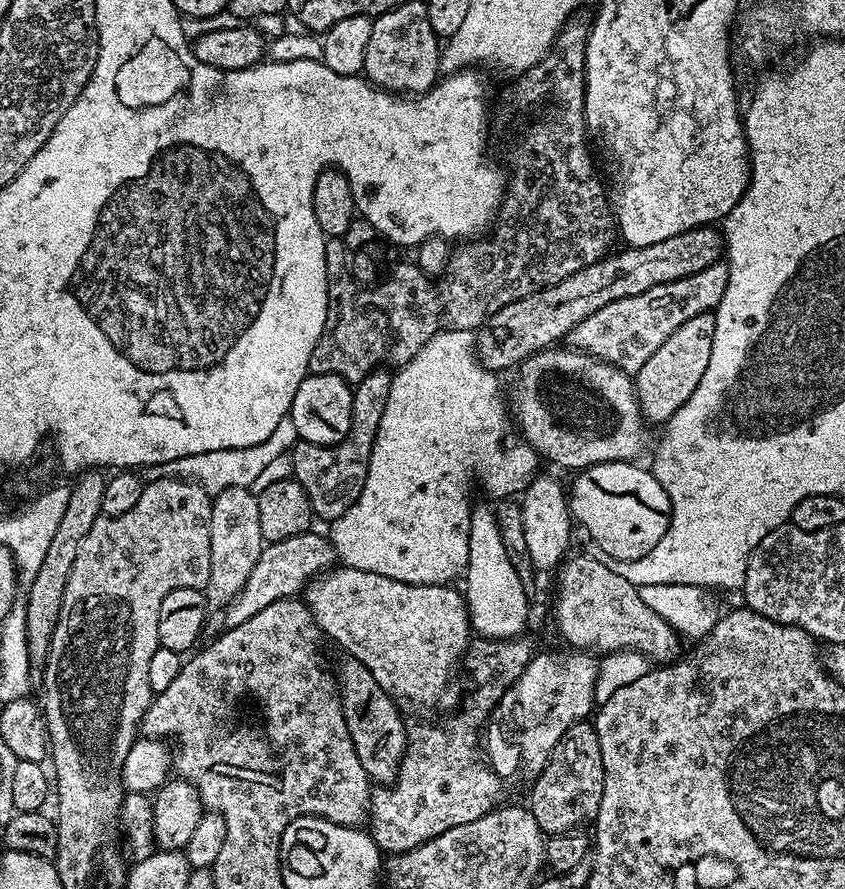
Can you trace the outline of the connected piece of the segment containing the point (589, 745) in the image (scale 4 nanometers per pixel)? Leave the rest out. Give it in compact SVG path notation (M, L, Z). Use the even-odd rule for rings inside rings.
M581 722L570 726L566 734L554 746L546 766L540 775L531 781L532 797L526 801L527 807L534 814L540 829L546 834L554 832L575 832L583 829L583 824L591 825L595 821L598 810L602 806L602 790L604 789L604 767L602 766L602 750L598 746L598 734L591 723Z

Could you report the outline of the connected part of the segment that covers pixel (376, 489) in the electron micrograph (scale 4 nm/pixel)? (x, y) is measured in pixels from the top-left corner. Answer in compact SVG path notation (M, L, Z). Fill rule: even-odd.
M450 329L434 334L410 358L410 362L403 365L393 375L390 386L390 398L386 398L386 410L382 410L382 422L378 422L378 434L374 438L374 450L370 454L370 466L366 474L366 482L358 494L358 498L348 507L346 514L342 514L337 520L331 521L330 539L332 548L336 551L339 563L345 568L357 568L358 570L370 570L370 574L382 574L382 578L394 578L398 582L407 584L443 584L447 585L455 578L463 577L465 568L468 567L468 547L470 546L470 518L474 500L468 497L468 487L472 484L472 471L480 475L480 482L484 486L487 499L504 500L507 496L519 497L530 487L533 477L541 471L542 458L532 448L517 436L515 431L508 432L508 420L510 424L510 412L496 395L500 392L500 384L497 373L484 367L476 351L476 338L471 331L462 329Z

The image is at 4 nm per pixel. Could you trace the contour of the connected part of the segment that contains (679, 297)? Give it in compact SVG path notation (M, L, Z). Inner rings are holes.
M721 262L712 264L706 270L698 270L698 274L654 286L646 290L646 294L618 298L594 310L590 318L582 318L582 322L578 322L578 326L570 330L567 343L596 357L597 360L613 364L618 370L635 374L660 345L666 342L666 338L670 338L674 330L684 322L689 322L695 315L711 313L716 309L722 302L722 294L726 294L727 285L728 265Z

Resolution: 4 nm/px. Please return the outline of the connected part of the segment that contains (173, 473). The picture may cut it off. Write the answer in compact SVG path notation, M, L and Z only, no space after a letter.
M290 416L284 417L278 422L266 442L260 442L257 446L230 448L228 450L204 451L202 454L186 455L182 458L171 459L170 462L145 465L141 469L140 477L143 483L152 483L158 480L184 479L192 480L200 484L209 494L217 496L222 490L232 488L249 488L259 472L279 454L289 453L292 445L298 441L297 427Z

